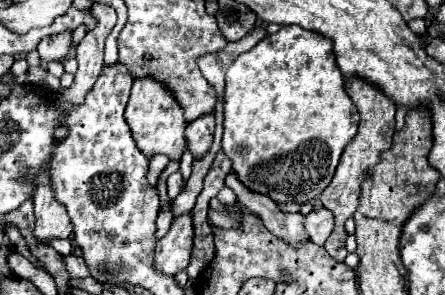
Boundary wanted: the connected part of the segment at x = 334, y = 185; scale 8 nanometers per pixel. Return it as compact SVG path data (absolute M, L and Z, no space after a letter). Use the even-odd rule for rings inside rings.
M352 76L352 80L346 80L346 92L350 94L352 102L356 104L362 120L358 126L358 134L348 142L348 146L342 152L340 164L336 168L336 174L332 178L332 182L328 184L328 188L322 192L320 200L322 204L332 210L332 214L336 216L336 226L334 232L330 234L330 238L326 240L324 248L326 252L336 260L336 262L344 262L346 258L346 230L344 230L344 222L356 212L358 206L358 196L360 196L360 184L366 178L366 170L376 166L380 160L380 152L388 150L392 144L392 136L394 136L394 108L396 104L392 100L388 100L388 96L384 96L378 88L372 88L372 84L364 84L364 80L356 80L356 76Z

